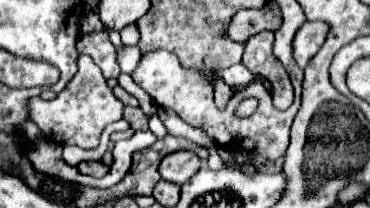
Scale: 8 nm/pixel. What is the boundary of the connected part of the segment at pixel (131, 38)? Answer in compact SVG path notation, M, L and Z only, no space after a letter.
M129 25L127 29L121 31L121 41L123 45L127 47L135 47L139 43L139 33L137 33L137 27L135 25Z

